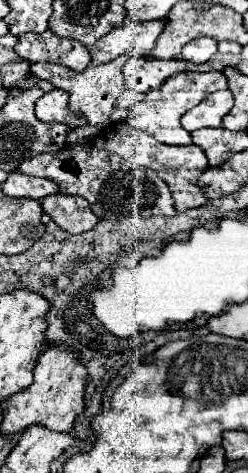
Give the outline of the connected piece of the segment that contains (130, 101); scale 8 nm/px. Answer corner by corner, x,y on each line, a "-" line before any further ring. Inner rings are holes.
125,89
125,91
116,100
116,108
129,109
135,103
133,95
139,95
140,91
134,91
134,89

